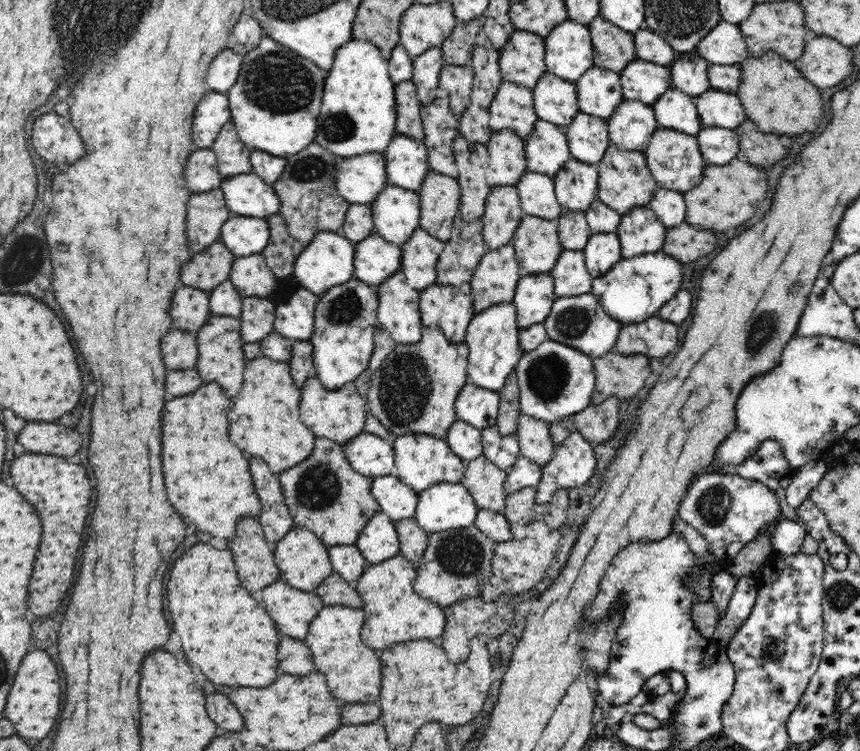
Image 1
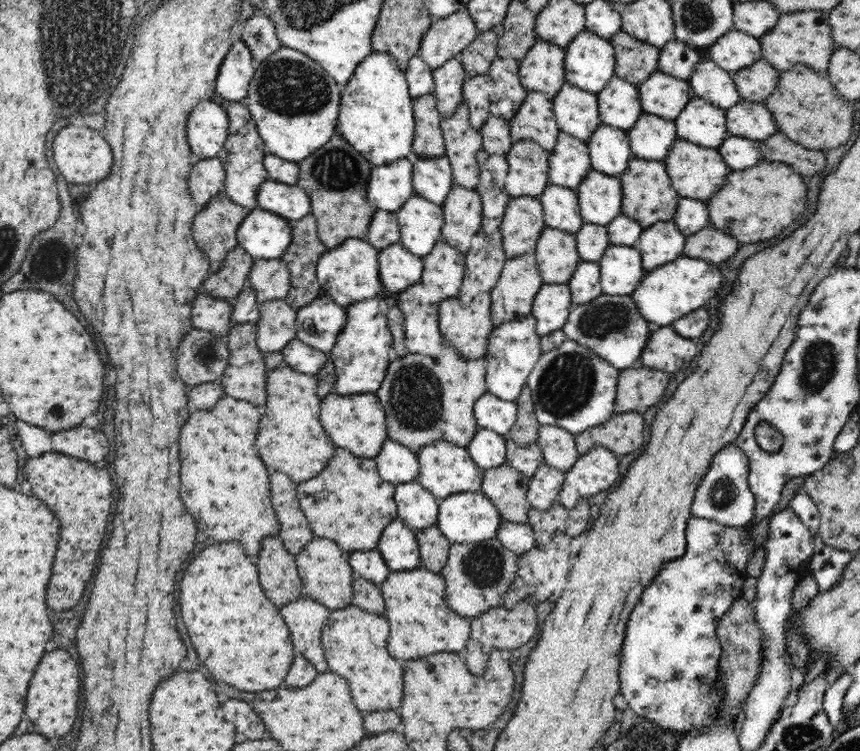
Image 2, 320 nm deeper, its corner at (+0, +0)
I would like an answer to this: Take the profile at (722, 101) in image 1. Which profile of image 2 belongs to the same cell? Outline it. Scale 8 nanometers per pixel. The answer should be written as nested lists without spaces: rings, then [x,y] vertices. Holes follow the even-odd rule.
[[[742,99],[725,113],[727,131],[730,135],[760,142],[779,130],[774,115],[764,102]]]

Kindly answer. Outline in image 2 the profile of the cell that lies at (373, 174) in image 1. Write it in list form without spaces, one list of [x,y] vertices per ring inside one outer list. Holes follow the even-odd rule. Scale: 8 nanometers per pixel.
[[[412,157],[374,166],[367,186],[368,200],[377,208],[395,213],[415,194]]]

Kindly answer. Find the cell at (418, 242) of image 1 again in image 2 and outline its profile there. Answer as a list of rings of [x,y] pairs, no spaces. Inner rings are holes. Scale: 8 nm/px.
[[[440,240],[423,259],[422,286],[426,296],[422,302],[438,304],[444,299],[457,297],[466,268],[466,255]]]

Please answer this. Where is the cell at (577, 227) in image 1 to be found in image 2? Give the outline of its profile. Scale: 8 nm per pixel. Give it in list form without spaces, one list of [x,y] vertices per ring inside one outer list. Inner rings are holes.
[[[583,224],[582,230],[575,234],[579,257],[586,262],[596,262],[604,256],[610,246],[607,228],[596,224]]]

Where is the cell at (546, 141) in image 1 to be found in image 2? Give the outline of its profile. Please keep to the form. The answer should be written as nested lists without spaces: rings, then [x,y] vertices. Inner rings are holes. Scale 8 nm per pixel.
[[[561,132],[558,138],[550,153],[548,184],[576,191],[593,169],[590,149],[585,142],[569,134]]]

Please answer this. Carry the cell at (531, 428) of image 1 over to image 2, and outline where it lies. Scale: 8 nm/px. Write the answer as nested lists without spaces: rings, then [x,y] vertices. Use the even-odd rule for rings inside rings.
[[[540,426],[538,445],[544,453],[546,465],[563,473],[572,469],[581,456],[576,447],[576,436],[556,426]]]

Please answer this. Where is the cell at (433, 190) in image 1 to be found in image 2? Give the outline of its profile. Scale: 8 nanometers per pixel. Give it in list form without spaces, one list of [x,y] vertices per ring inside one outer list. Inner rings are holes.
[[[454,184],[441,207],[444,211],[442,240],[466,255],[471,249],[472,238],[482,228],[483,202],[480,193]]]

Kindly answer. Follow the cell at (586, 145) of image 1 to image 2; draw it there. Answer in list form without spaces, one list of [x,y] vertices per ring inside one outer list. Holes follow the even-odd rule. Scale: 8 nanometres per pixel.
[[[602,123],[588,142],[593,169],[619,178],[634,158],[628,133]]]

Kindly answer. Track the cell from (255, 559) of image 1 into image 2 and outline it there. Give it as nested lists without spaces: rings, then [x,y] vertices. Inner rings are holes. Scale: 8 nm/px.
[[[278,535],[267,536],[262,540],[256,560],[262,588],[278,608],[305,596],[296,557],[286,550]]]

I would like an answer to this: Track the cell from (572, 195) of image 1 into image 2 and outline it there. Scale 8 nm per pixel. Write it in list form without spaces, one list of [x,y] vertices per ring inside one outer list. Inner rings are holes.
[[[592,169],[577,188],[584,224],[607,227],[622,214],[622,185],[619,178]]]

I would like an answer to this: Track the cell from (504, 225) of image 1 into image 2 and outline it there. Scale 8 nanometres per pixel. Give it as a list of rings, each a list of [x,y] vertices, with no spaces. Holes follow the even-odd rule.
[[[511,198],[501,224],[507,258],[513,259],[534,252],[545,228],[544,211],[539,198]]]

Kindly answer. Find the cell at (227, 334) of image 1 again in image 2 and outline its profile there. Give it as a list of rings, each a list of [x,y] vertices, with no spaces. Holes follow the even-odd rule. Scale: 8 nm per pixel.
[[[256,323],[233,324],[228,334],[230,362],[220,382],[226,395],[241,401],[252,402],[254,406],[264,406],[267,396],[267,374],[264,353],[257,345]]]

